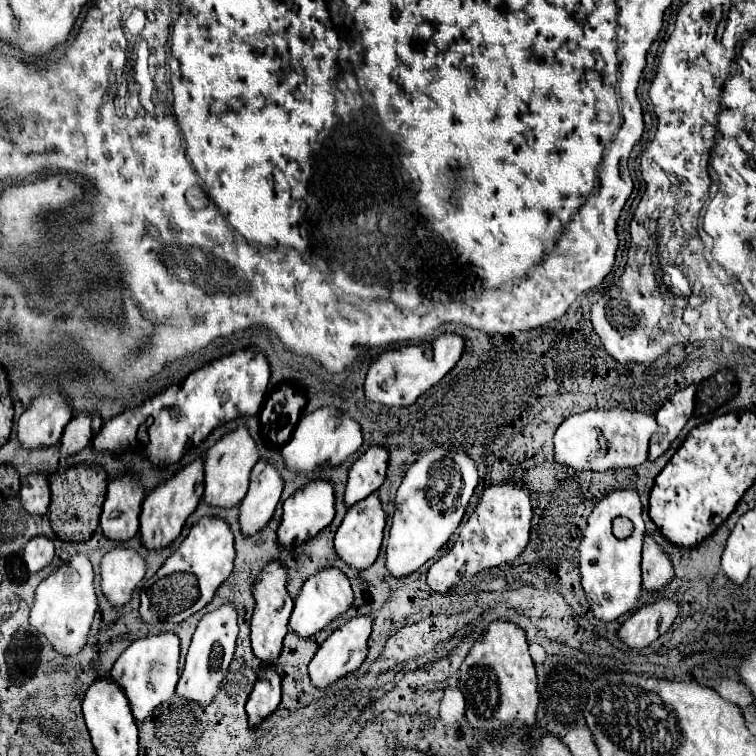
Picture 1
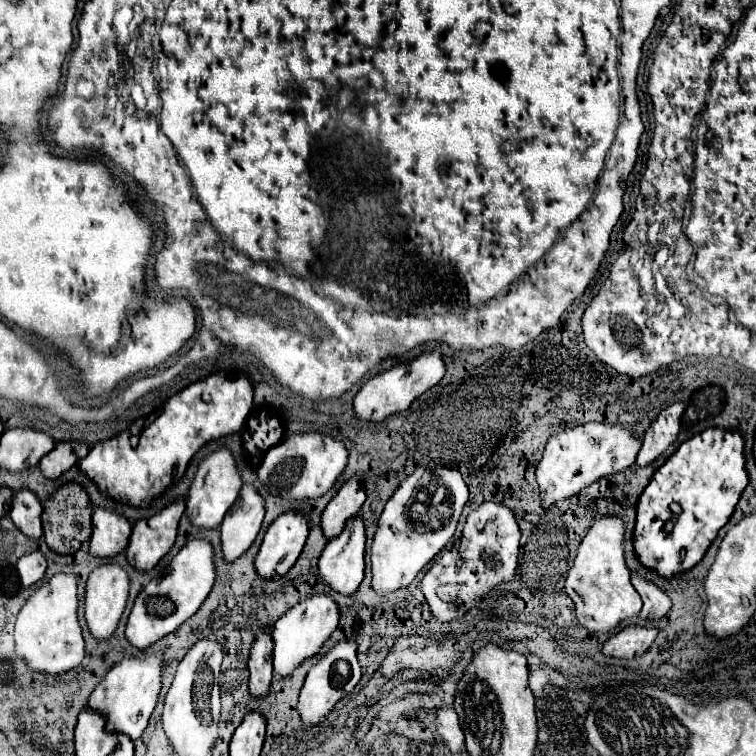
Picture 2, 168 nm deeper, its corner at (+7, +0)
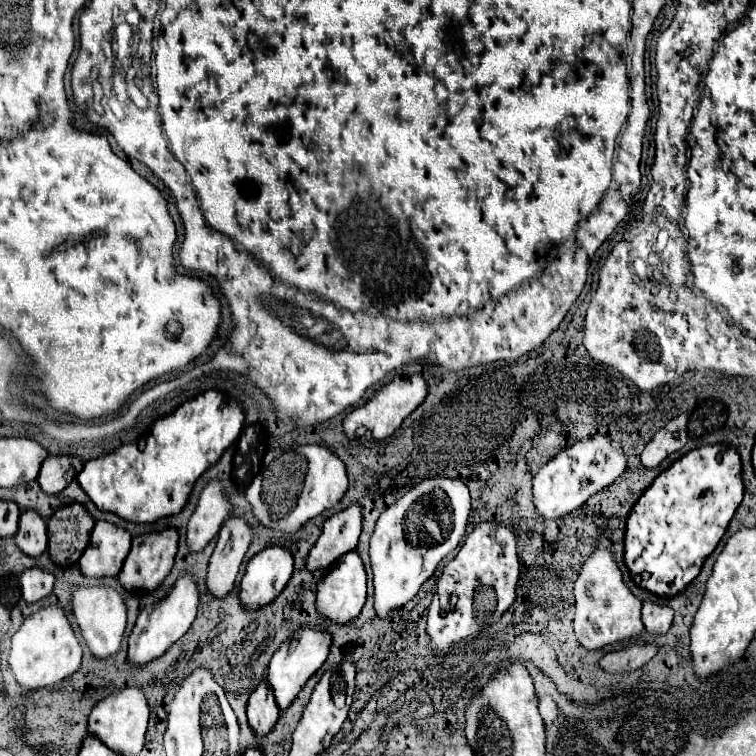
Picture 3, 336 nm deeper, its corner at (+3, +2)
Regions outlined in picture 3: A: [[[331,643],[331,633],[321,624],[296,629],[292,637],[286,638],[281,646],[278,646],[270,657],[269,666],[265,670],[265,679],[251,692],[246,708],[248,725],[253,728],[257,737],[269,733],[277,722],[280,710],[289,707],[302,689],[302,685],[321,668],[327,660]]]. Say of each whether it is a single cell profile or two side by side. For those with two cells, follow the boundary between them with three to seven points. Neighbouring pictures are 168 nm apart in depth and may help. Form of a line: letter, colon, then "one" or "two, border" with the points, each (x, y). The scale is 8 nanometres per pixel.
A: two, border (265, 678), (272, 690), (274, 701), (280, 709)

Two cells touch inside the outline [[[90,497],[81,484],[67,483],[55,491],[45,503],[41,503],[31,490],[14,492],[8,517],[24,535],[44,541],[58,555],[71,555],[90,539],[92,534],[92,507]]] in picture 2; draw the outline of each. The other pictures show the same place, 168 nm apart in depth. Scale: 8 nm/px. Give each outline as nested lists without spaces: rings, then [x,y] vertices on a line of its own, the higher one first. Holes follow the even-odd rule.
[[[67,483],[43,503],[44,508],[41,514],[43,541],[55,554],[62,556],[74,554],[79,551],[83,543],[90,539],[94,507],[89,498],[81,484]]]
[[[31,490],[14,492],[8,517],[24,535],[34,540],[43,541],[42,511],[43,503]]]

